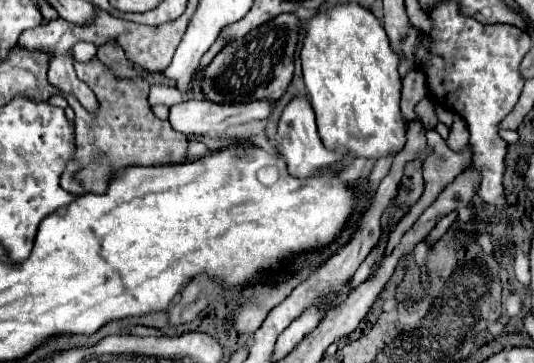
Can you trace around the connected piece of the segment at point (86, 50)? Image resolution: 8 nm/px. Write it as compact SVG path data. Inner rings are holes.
M77 43L75 45L75 59L77 61L91 61L91 57L95 59L97 55L97 47L93 43Z

